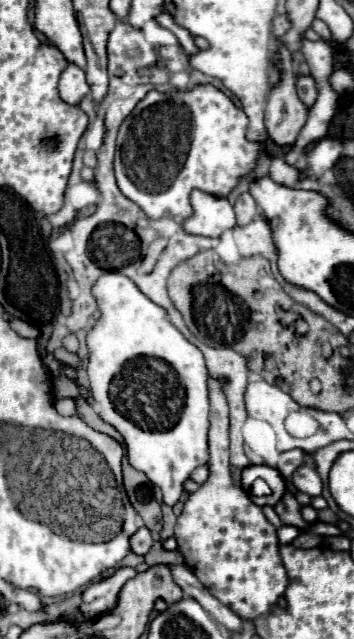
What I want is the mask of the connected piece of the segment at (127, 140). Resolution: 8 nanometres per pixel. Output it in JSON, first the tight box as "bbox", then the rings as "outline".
{"bbox":[114,84,262,220],"outline":[[[212,84],[168,94],[150,90],[118,132],[114,160],[118,188],[152,220],[164,216],[186,220],[192,216],[190,194],[194,188],[226,198],[240,178],[258,166],[262,144],[248,140],[246,130],[244,110]]]}

